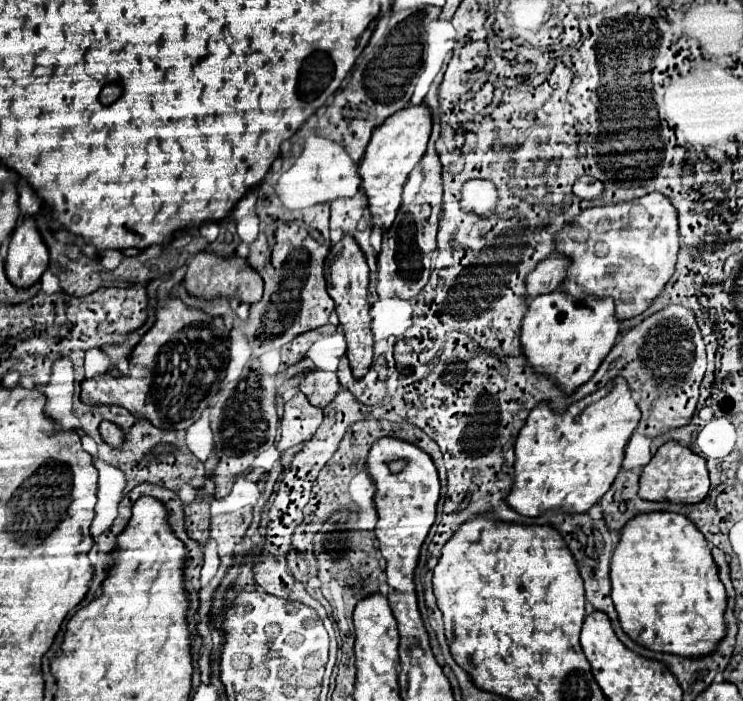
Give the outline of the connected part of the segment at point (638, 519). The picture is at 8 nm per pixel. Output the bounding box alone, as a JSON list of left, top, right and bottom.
[610,511,726,657]

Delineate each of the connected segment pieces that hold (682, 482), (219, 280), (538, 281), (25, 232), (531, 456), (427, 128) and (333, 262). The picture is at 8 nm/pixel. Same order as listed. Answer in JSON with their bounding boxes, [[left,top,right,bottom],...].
[[638,439,710,503],[184,251,264,303],[526,253,570,297],[6,217,48,287],[506,377,640,517],[360,103,432,229],[328,233,374,377]]

